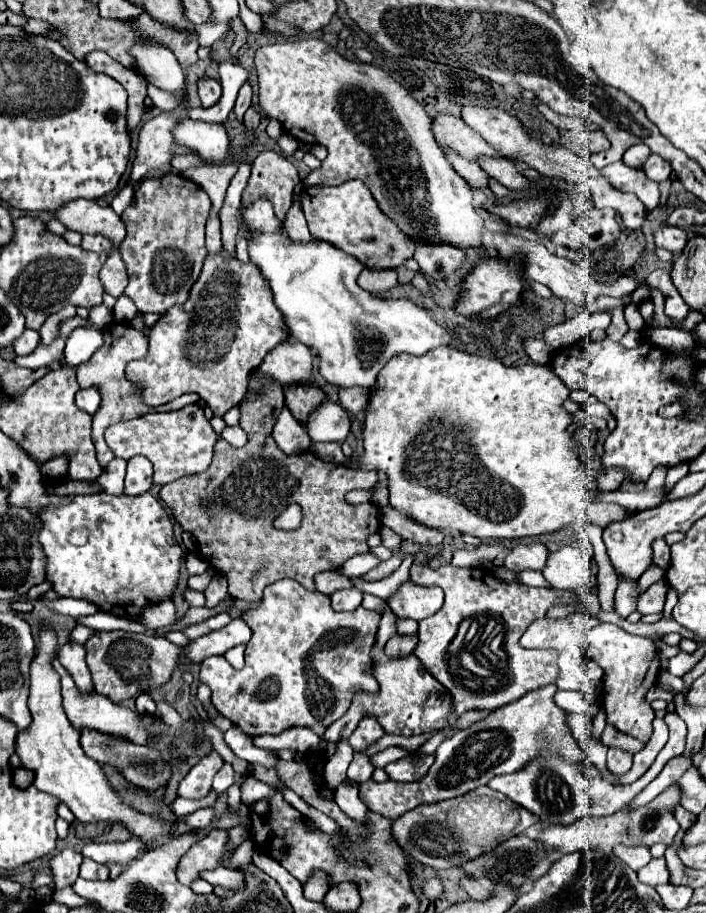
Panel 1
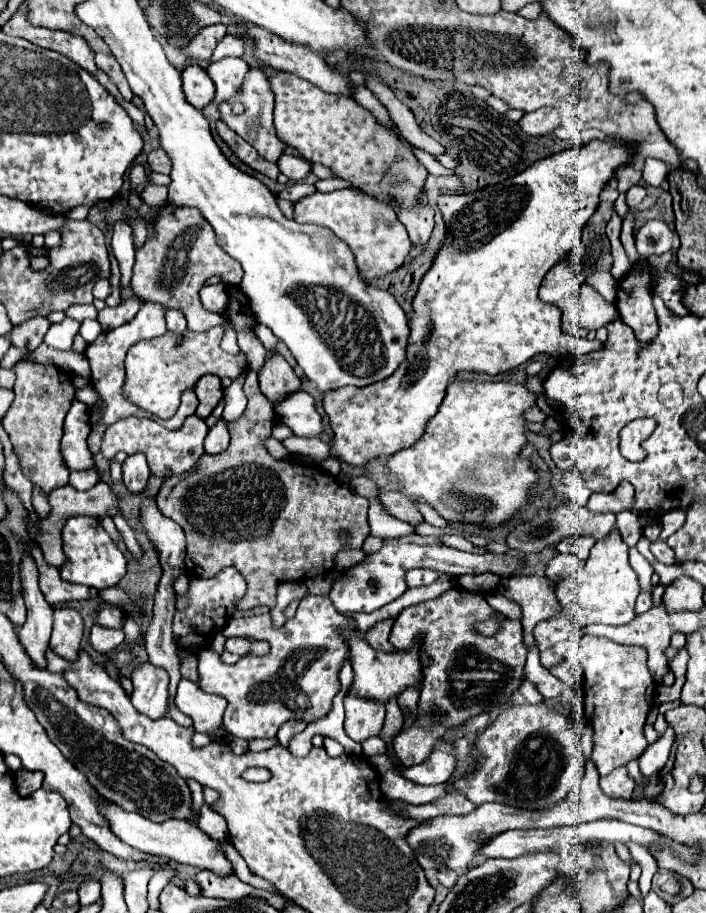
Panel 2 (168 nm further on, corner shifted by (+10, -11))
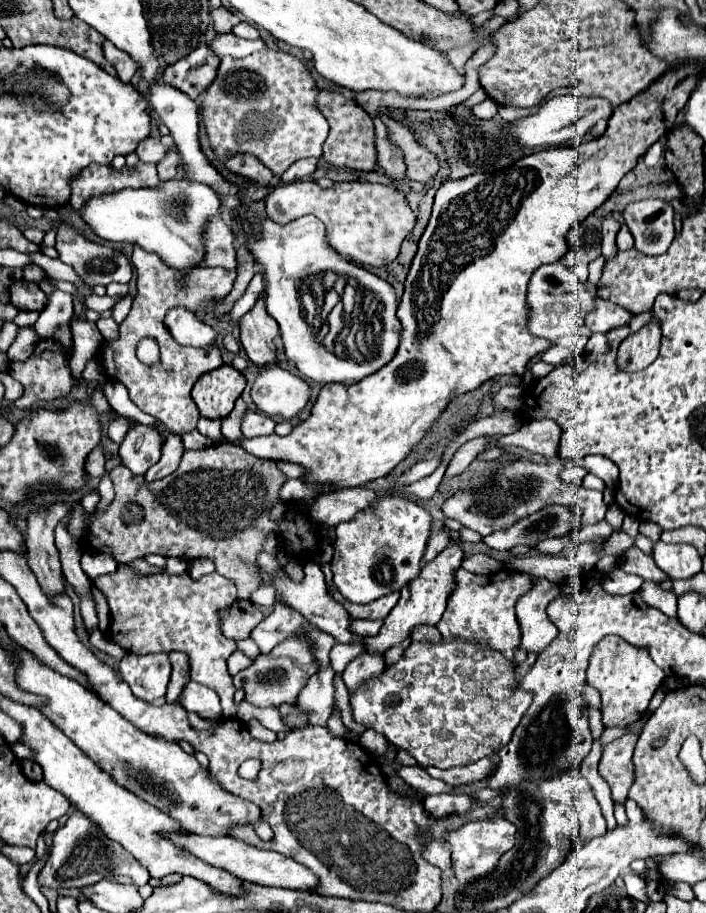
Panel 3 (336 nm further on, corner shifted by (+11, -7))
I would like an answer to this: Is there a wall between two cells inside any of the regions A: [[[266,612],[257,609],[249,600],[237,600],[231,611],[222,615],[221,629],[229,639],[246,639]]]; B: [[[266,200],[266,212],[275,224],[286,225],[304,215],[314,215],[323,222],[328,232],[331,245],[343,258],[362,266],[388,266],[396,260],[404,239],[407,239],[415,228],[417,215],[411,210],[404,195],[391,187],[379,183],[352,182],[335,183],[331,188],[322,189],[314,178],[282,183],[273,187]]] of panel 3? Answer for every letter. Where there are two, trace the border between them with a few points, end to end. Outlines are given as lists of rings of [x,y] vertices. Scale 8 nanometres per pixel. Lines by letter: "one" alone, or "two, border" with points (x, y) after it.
A: one
B: one

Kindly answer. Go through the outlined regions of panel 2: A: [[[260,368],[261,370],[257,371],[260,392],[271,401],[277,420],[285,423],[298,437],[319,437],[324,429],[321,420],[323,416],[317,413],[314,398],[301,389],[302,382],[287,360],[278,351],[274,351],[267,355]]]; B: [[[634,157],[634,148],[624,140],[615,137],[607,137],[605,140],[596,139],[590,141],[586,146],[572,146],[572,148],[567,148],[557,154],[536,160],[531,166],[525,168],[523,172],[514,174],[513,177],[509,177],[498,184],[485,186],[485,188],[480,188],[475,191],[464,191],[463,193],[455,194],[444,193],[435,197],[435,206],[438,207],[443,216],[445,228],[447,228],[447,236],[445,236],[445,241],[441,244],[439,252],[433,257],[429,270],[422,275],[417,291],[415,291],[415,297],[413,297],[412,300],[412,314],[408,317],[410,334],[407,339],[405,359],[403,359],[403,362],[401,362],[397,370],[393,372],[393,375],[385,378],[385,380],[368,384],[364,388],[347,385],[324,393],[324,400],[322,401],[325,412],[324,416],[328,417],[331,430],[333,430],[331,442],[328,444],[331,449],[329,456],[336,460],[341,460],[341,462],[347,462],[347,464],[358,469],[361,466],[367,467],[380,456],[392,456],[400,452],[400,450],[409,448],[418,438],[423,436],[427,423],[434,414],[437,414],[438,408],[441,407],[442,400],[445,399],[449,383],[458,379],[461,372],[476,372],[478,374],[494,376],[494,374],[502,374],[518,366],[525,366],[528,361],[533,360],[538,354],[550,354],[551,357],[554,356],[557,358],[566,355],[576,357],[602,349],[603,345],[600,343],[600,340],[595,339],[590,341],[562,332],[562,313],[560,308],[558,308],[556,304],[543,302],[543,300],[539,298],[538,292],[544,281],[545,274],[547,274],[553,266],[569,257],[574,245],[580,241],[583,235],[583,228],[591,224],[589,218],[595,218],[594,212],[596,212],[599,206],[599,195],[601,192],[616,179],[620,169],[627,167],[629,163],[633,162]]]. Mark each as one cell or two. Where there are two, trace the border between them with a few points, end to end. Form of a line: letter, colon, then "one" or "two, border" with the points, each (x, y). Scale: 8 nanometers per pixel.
A: two, border (300, 387), (286, 395), (272, 403)
B: one

